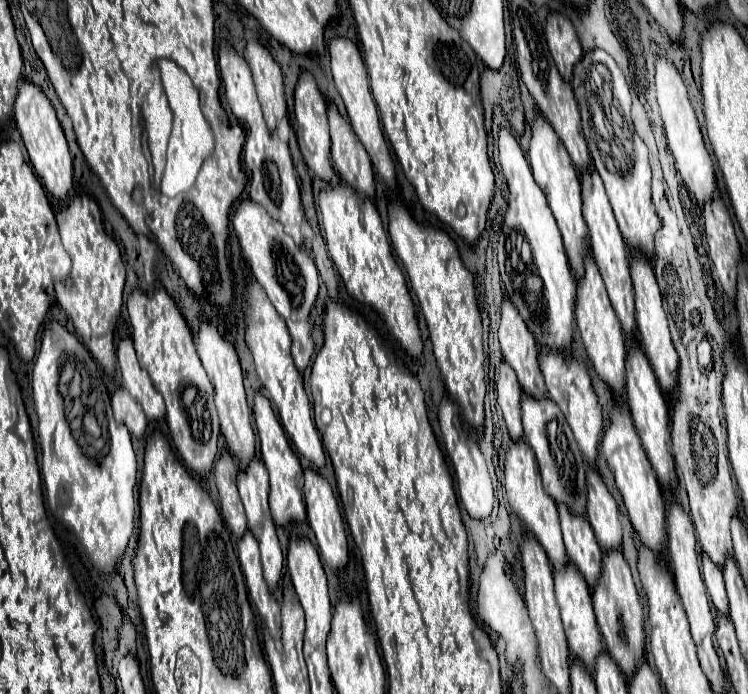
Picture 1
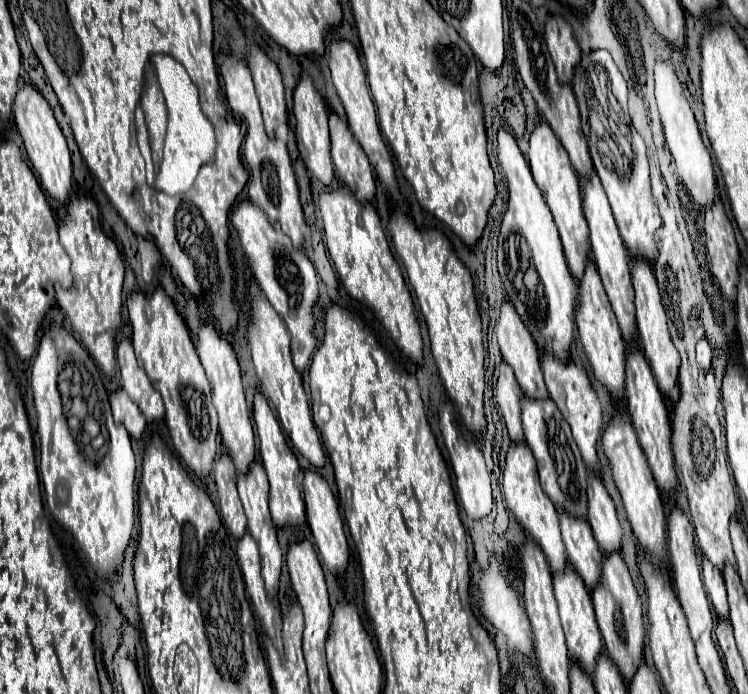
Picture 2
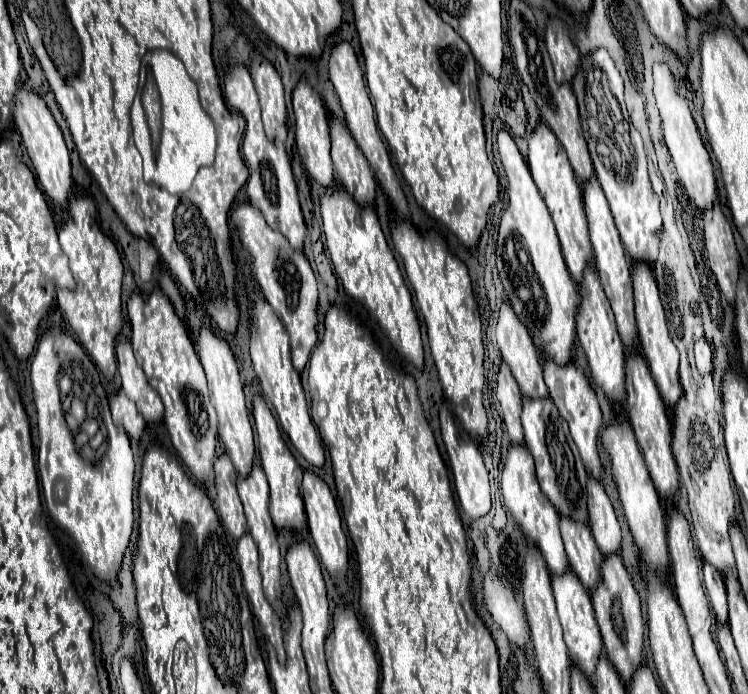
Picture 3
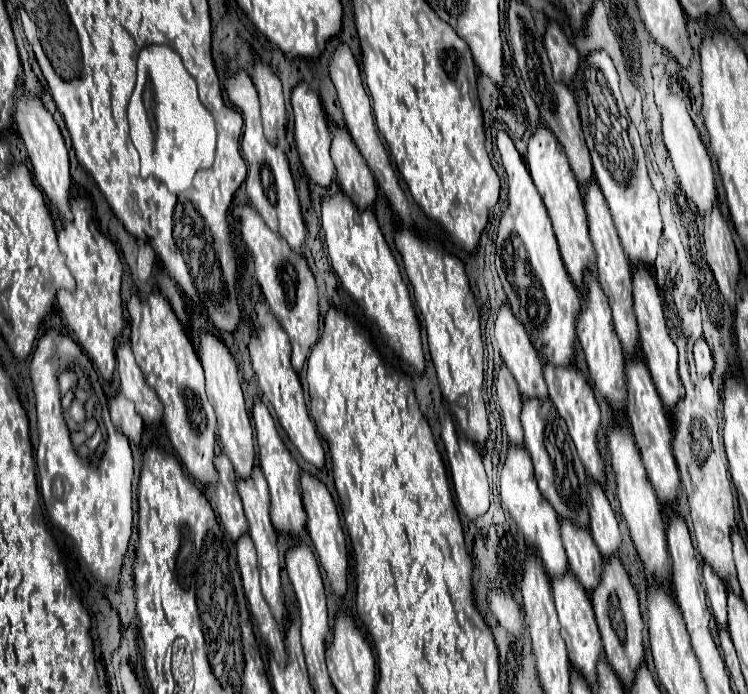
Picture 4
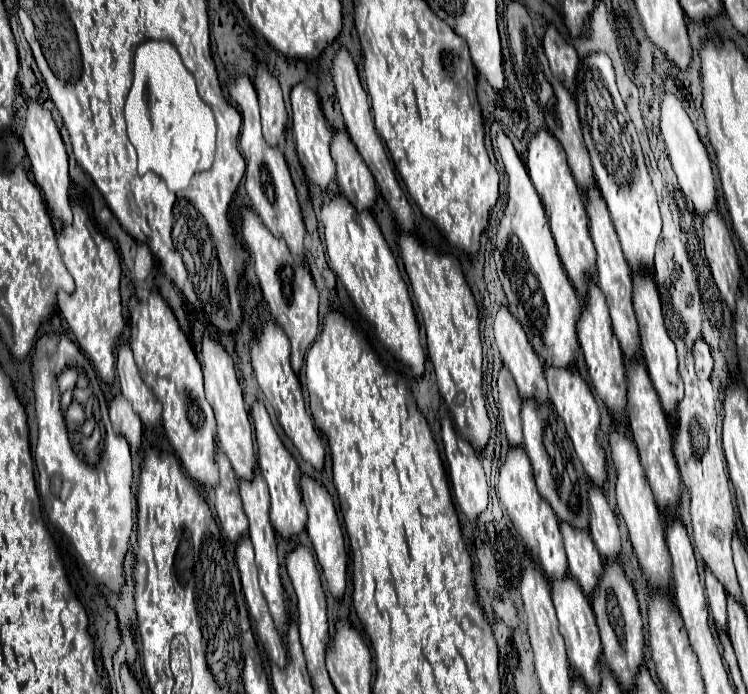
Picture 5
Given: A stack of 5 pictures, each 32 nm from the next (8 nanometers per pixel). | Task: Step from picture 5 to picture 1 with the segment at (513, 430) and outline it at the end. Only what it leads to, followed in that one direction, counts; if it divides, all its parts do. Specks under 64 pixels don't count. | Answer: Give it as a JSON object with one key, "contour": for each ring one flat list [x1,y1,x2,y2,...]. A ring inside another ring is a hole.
{"contour":[[502,362,498,368,498,378,496,378,496,400,502,408,506,428,514,442,524,438,522,424,520,424,520,396,522,396,522,388,516,380,516,374,506,362]]}

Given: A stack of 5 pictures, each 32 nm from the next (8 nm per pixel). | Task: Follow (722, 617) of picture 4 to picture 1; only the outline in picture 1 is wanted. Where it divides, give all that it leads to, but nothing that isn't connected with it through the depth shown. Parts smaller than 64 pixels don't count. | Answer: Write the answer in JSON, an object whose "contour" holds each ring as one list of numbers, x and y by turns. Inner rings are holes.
{"contour":[[708,556,702,558,702,578,706,584,706,590,710,594,712,604,716,606,716,610,720,614,728,614,728,598,726,598,726,590,724,590,724,578,722,578,722,570,712,564,712,560,708,560]]}

